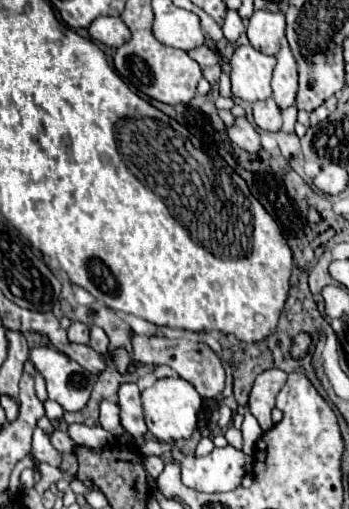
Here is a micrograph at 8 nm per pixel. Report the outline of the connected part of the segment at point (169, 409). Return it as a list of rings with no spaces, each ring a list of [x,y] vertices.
[[[179,376],[161,378],[141,394],[141,400],[143,400],[147,428],[157,440],[171,442],[171,440],[189,438],[197,428],[197,412],[201,408],[201,396],[187,380]]]

